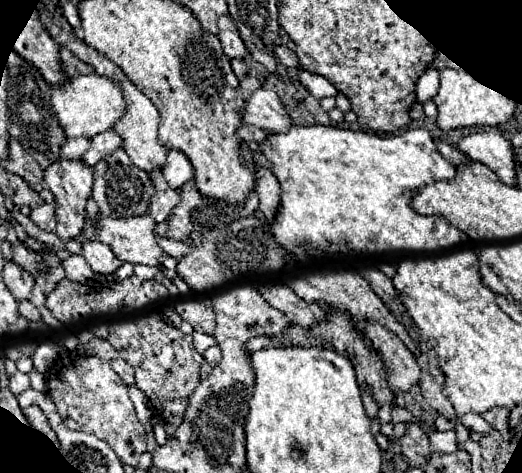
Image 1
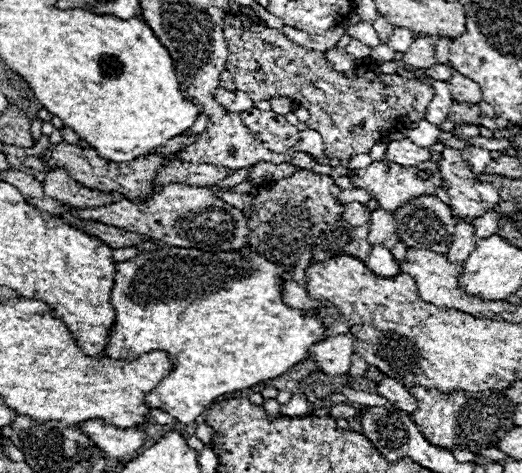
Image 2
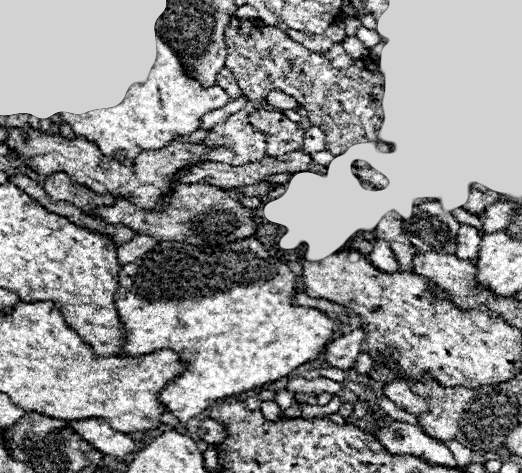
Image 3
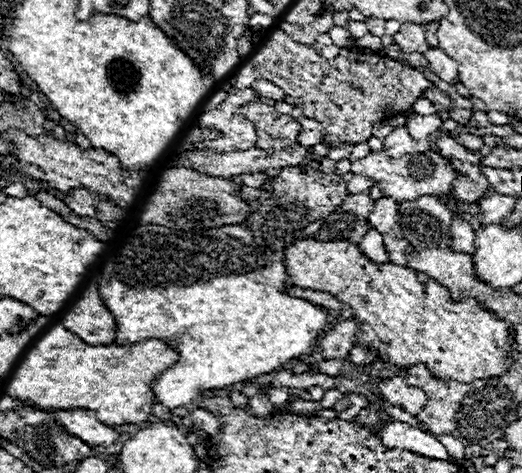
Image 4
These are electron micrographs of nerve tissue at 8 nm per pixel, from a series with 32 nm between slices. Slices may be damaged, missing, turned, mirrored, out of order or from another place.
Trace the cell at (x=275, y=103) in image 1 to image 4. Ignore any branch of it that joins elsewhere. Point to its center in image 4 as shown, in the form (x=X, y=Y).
(x=336, y=344)

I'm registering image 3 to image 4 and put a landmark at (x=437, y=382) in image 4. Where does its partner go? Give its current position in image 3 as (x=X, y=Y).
(x=444, y=387)

